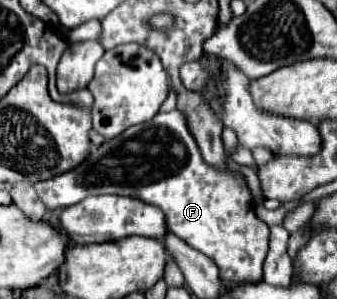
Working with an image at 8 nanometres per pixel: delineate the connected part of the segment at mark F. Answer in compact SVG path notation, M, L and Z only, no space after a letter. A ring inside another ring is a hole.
M159 111L157 117L153 117L147 123L133 125L125 133L105 139L99 147L95 147L83 163L79 163L75 169L61 173L57 177L51 177L47 181L39 181L33 185L41 197L41 201L47 205L47 209L59 209L75 205L77 201L83 201L91 195L125 195L135 197L145 203L153 203L163 209L167 215L169 231L175 233L179 239L183 239L189 247L201 251L203 255L211 257L221 273L221 279L225 283L229 281L261 281L263 277L263 259L267 255L267 243L269 243L269 227L255 215L255 209L251 205L251 193L245 185L245 179L241 173L221 173L209 167L201 151L189 133L187 119L181 111Z

